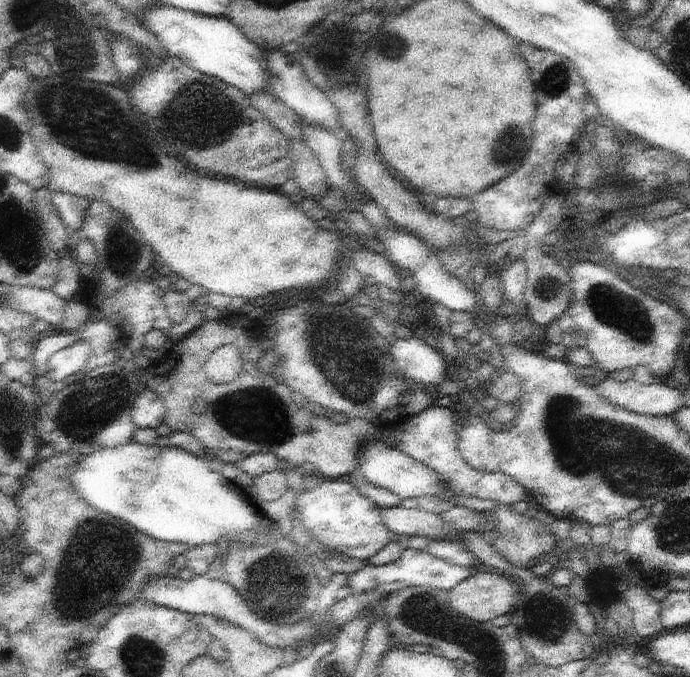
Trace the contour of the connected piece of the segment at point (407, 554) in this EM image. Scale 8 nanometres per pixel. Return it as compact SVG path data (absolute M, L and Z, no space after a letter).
M404 547L404 553L395 562L388 565L365 565L359 572L348 576L348 585L353 593L364 593L378 590L390 595L393 591L400 591L407 587L432 587L450 591L465 579L476 573L471 567L452 565L440 558L432 557L427 551Z

